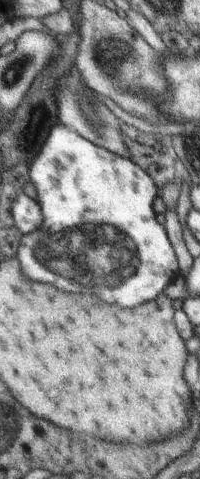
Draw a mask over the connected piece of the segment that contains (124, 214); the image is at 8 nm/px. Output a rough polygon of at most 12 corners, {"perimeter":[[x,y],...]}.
{"perimeter":[[58,125],[34,161],[32,281],[112,305],[180,276],[130,159]]}

